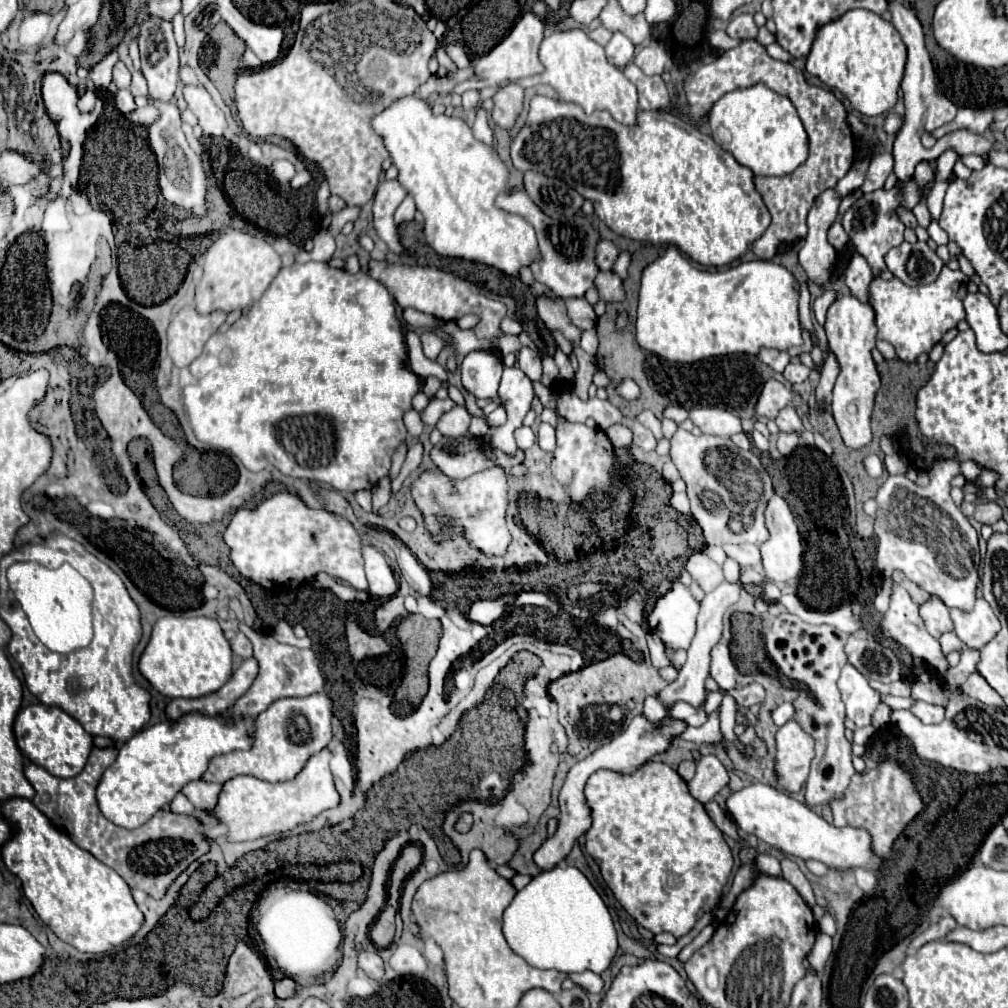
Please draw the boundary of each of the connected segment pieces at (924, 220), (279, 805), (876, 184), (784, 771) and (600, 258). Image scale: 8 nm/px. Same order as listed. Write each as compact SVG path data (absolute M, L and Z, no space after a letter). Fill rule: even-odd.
M926 195L920 197L920 201L918 201L918 205L912 209L912 213L916 215L918 225L928 227L928 223L930 223L930 211L928 211L928 205L926 205Z
M322 749L308 759L306 767L294 779L284 783L268 783L246 775L232 777L222 785L216 807L210 809L210 813L226 827L226 839L232 843L290 831L296 825L312 821L318 813L338 805L340 797L332 783L328 761L330 751Z
M890 153L876 155L870 161L870 167L868 167L868 173L866 173L866 181L864 181L864 185L860 189L864 193L872 193L876 189L882 189L886 177L892 173L892 165L894 163L892 163L892 155Z
M788 721L778 729L776 743L778 743L776 753L778 781L784 789L798 793L804 781L808 779L808 769L816 755L814 751L816 743L796 721Z
M600 239L598 245L596 245L596 265L604 271L612 269L614 261L618 257L618 249L612 241L606 241L606 239Z

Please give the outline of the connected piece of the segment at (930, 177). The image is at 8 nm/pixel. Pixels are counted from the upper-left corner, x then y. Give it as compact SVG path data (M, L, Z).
M920 161L918 165L916 165L916 171L914 171L914 181L916 181L916 185L918 185L918 189L920 191L924 191L926 187L928 187L928 183L930 181L934 181L934 167L930 165L930 161Z

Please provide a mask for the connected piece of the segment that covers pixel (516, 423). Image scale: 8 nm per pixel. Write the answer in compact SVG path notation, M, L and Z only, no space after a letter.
M506 367L502 381L500 381L500 391L498 391L498 403L506 409L508 421L500 431L506 433L496 433L496 437L510 437L510 433L522 425L522 421L532 405L534 399L534 389L530 379L526 379L524 371L520 367Z

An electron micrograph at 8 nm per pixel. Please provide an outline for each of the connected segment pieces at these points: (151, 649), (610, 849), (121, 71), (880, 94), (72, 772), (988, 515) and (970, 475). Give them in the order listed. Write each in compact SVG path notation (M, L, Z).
M168 615L154 623L138 669L162 695L194 699L218 691L228 681L232 671L232 649L216 619Z
M646 761L632 773L596 771L586 783L584 797L592 811L592 827L586 831L586 853L600 867L606 885L626 913L652 933L666 931L674 937L690 933L696 921L710 907L718 905L734 859L722 831L714 825L704 805L690 795L686 781L666 763Z
M118 61L114 65L114 79L112 79L116 83L116 87L118 89L128 89L130 87L130 77L132 77L132 73L126 69L126 65L122 61Z
M850 9L840 19L818 27L806 57L806 71L836 87L862 115L874 117L894 107L906 63L906 45L890 21L868 9Z
M42 703L28 705L16 715L14 737L16 737L18 749L32 763L44 767L50 775L60 779L76 777L84 769L92 749L92 735L88 735L76 719L72 719L58 707L48 707Z
M982 501L982 503L976 505L974 517L976 517L976 521L980 521L980 523L992 525L992 523L996 523L996 521L1002 517L1002 511L1004 511L1004 509L1002 509L998 503L994 503L994 501Z
M971 460L960 463L960 472L968 481L977 478L981 471L982 468Z

